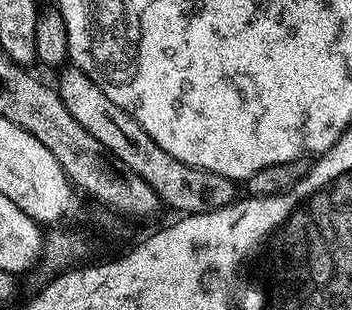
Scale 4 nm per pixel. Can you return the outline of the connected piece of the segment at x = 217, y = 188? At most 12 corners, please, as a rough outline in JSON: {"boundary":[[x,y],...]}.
{"boundary":[[73,66],[74,121],[181,216],[236,201],[235,180],[186,165]]}

